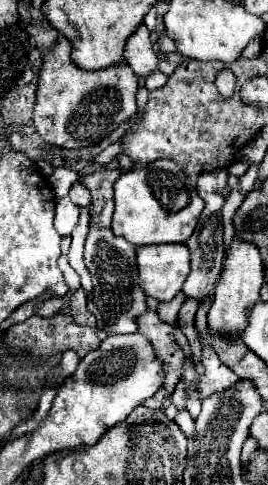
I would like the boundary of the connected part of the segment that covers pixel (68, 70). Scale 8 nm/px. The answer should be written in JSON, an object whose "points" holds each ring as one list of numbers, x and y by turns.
{"points":[[59,36,39,72,33,120,37,134,47,144,65,150,81,150,99,144,121,122,127,122,137,114,135,94,139,78,133,74,133,70,129,70,127,64,113,66,113,70,99,70,97,74,77,70,69,54,71,54,69,40]]}

